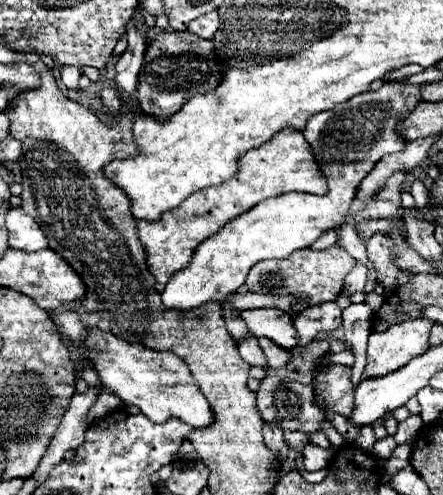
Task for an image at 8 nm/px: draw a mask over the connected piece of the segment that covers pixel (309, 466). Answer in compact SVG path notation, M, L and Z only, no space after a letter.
M306 444L304 448L304 470L322 470L328 468L332 460L332 452L326 448L320 448L316 444Z

